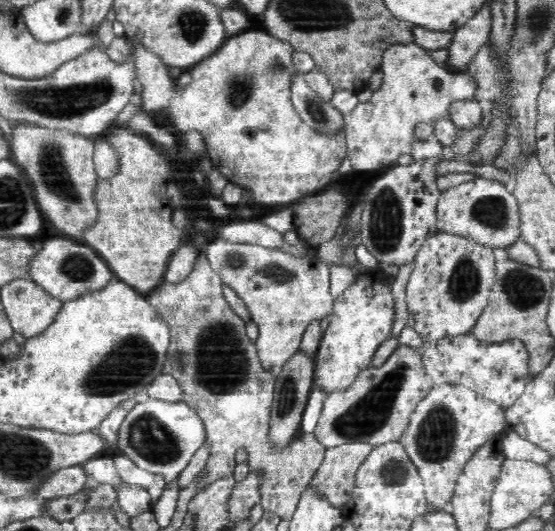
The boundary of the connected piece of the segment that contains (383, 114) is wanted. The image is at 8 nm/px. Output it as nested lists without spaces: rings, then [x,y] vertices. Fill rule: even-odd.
[[[399,43],[391,45],[382,56],[383,84],[379,90],[373,91],[368,102],[359,102],[348,115],[344,115],[344,130],[346,136],[346,151],[353,164],[353,170],[379,171],[381,166],[389,162],[397,162],[403,154],[411,152],[412,144],[417,140],[415,127],[424,122],[435,122],[437,119],[449,118],[449,107],[452,102],[475,100],[476,83],[465,71],[453,71],[449,67],[441,67],[417,43]]]

